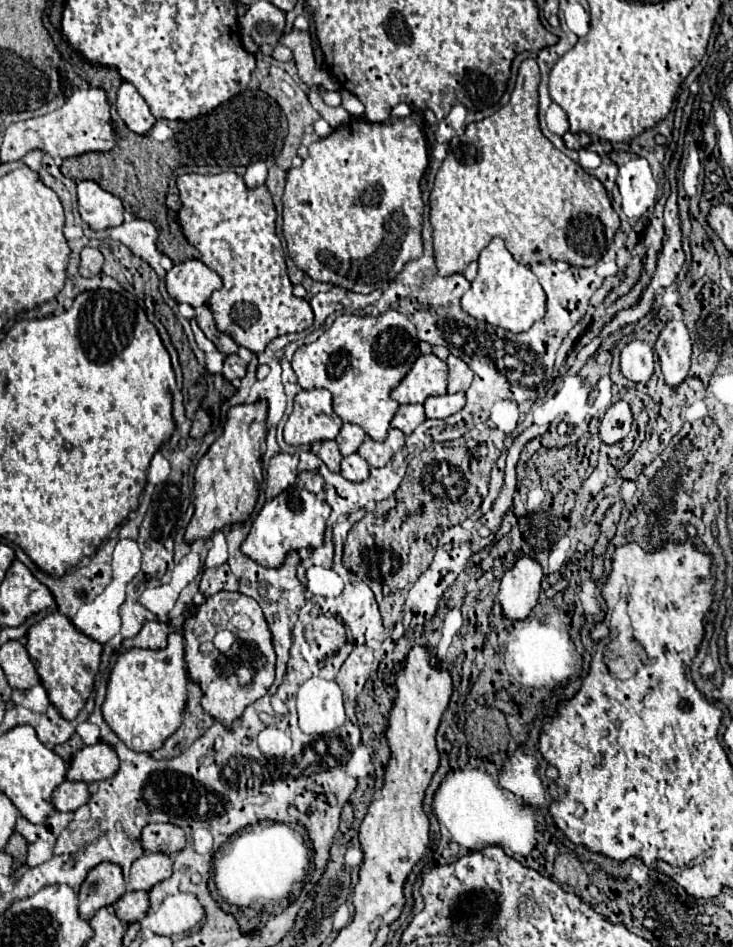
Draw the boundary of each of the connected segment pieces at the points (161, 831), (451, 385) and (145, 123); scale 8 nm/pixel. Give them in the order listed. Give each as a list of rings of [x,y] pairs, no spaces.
[[[148,823],[142,829],[142,847],[146,851],[160,851],[172,855],[186,845],[184,831],[172,823]]]
[[[448,355],[446,363],[448,363],[448,371],[450,371],[450,375],[448,375],[448,393],[466,391],[472,383],[472,377],[474,377],[472,369],[462,359],[458,359],[454,355]]]
[[[122,83],[116,97],[116,109],[126,127],[138,135],[144,135],[156,121],[156,117],[150,113],[146,101],[140,97],[134,85]]]

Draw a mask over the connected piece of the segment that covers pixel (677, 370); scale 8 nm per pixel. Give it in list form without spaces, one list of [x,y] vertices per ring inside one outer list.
[[[668,321],[658,335],[654,349],[660,357],[666,385],[678,387],[688,375],[690,355],[692,355],[690,335],[686,325],[682,321]]]

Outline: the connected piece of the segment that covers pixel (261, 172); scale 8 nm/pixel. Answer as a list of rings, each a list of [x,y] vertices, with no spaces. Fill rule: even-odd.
[[[260,161],[260,163],[252,163],[246,173],[244,173],[244,181],[248,187],[256,187],[260,183],[264,183],[266,179],[266,163]]]

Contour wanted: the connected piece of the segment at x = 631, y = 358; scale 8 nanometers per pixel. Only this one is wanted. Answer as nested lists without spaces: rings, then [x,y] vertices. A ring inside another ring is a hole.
[[[634,339],[624,345],[620,353],[620,365],[622,365],[622,373],[630,381],[634,383],[648,381],[654,371],[654,353],[646,341]]]

